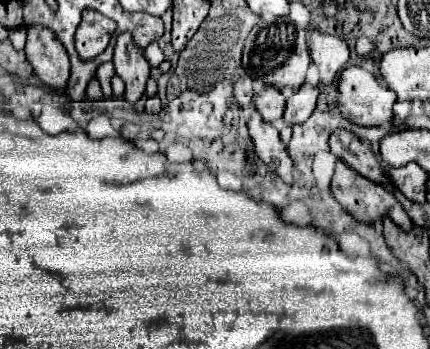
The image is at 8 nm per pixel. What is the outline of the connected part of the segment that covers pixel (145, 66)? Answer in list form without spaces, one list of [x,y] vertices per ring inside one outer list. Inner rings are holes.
[[[122,32],[116,42],[114,50],[114,66],[116,74],[124,80],[126,92],[124,98],[128,102],[136,102],[144,90],[146,90],[146,80],[150,76],[150,62],[144,56],[144,50],[134,44],[130,32]]]

